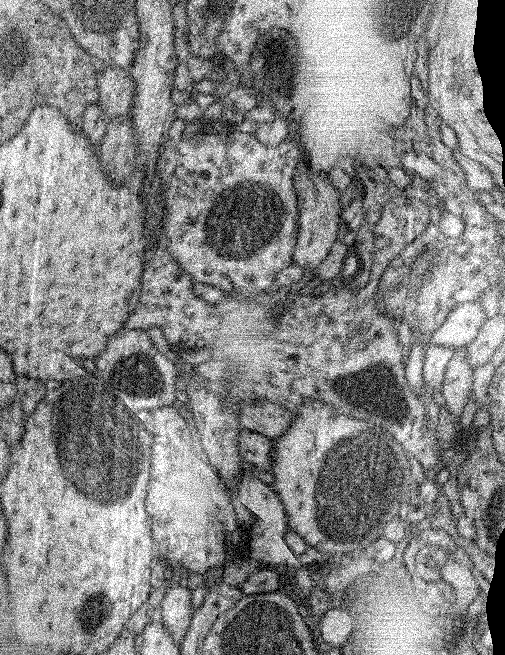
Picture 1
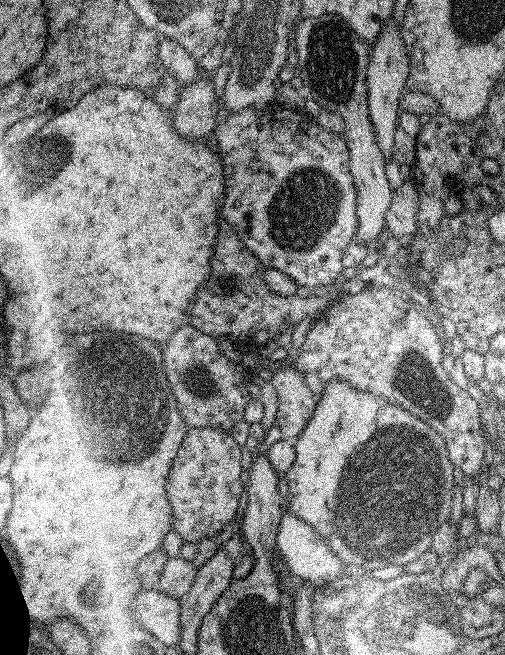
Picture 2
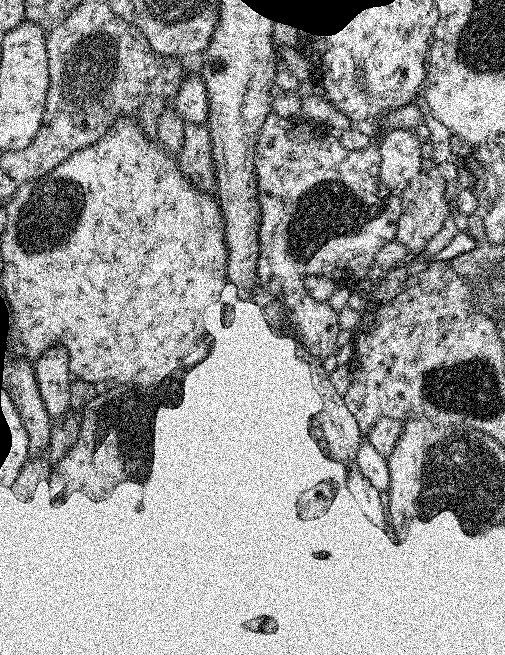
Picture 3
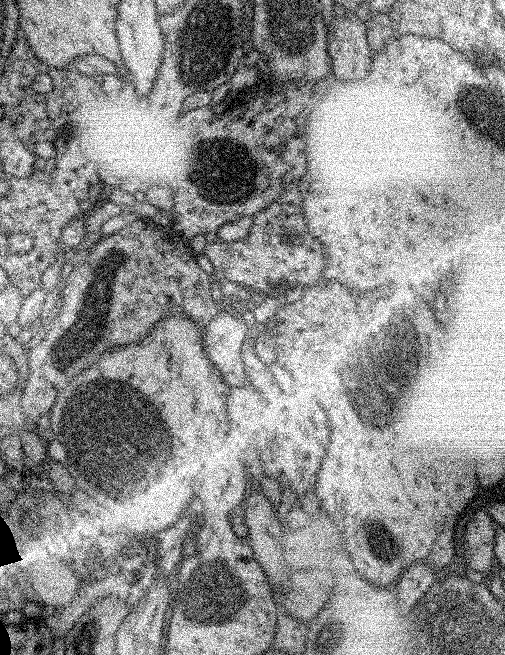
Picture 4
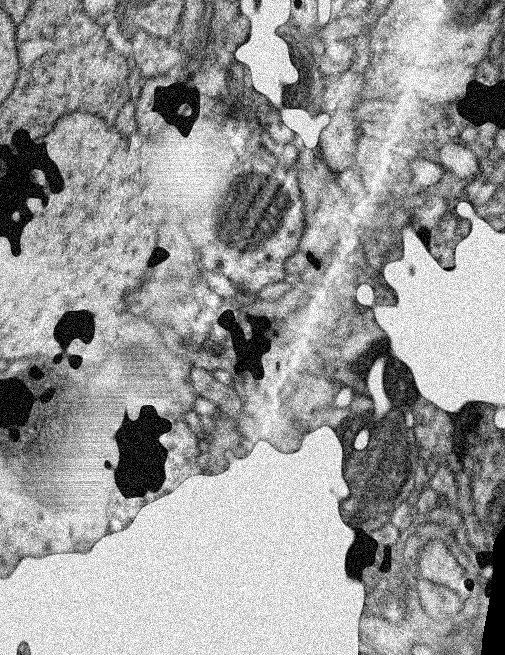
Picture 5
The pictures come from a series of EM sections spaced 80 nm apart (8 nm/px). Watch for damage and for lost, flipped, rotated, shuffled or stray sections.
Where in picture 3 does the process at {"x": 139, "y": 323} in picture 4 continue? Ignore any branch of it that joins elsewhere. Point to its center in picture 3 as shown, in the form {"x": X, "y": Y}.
{"x": 422, "y": 352}

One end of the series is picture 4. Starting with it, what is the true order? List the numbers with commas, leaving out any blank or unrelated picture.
4, 2, 5, 1, 3

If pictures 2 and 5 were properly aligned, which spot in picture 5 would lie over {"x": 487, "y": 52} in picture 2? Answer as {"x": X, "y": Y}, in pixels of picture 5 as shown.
{"x": 482, "y": 27}

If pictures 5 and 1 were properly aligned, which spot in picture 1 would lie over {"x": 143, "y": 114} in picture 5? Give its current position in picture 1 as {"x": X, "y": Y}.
{"x": 114, "y": 146}

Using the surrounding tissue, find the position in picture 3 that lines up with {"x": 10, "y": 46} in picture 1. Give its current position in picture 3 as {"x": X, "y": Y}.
{"x": 90, "y": 58}

